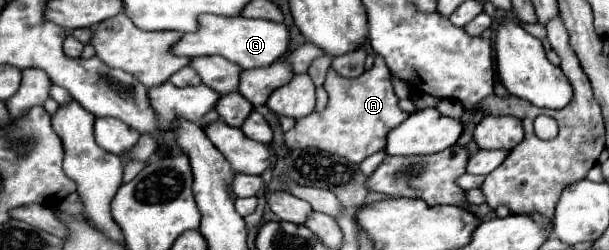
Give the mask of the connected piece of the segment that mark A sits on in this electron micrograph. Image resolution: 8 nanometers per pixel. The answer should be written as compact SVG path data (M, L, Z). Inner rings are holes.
M376 56L374 66L360 74L358 78L344 78L330 68L326 74L324 88L330 98L328 106L322 112L312 112L300 118L298 124L284 134L286 146L290 148L314 146L330 154L344 156L346 160L358 164L370 154L384 150L388 132L410 116L408 112L398 108L398 98L390 82L390 70L384 58L380 56Z

